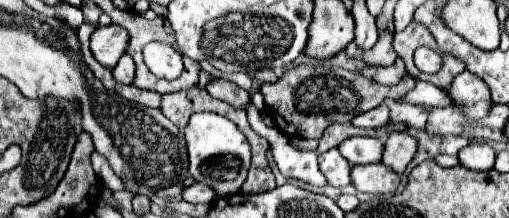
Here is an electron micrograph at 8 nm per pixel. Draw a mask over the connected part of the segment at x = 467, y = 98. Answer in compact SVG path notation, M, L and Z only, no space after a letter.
M464 70L452 80L448 88L448 96L470 120L478 120L486 116L492 108L492 98L488 94L486 82L468 70Z

